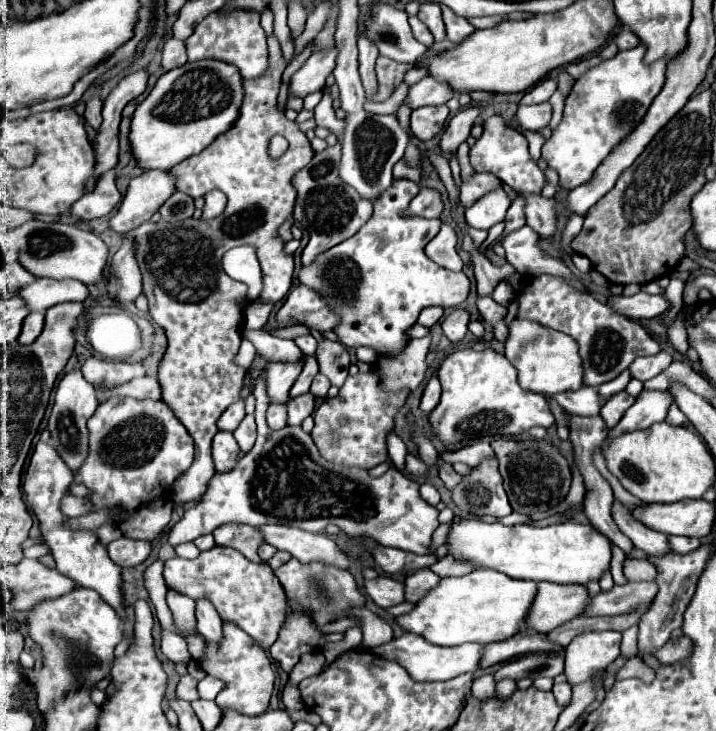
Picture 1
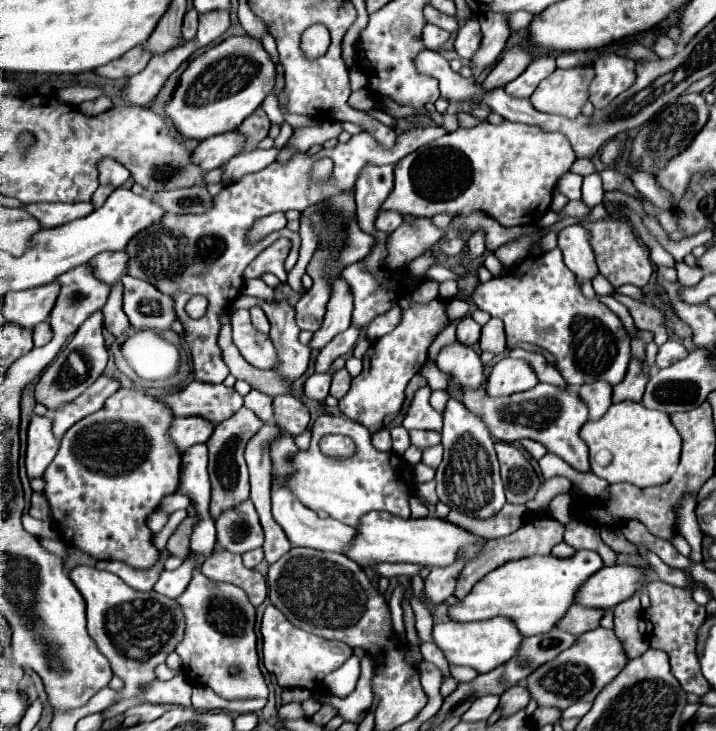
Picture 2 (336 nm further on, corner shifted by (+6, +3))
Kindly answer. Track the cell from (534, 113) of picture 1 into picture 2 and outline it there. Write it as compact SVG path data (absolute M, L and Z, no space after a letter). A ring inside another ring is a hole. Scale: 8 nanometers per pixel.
M576 66L568 70L556 68L546 80L540 82L530 102L536 110L576 118L588 102L588 86L594 78L592 66Z

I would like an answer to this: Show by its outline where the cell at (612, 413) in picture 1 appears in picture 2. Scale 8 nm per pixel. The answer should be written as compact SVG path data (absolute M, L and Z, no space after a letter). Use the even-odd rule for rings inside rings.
M632 358L626 378L614 386L614 402L622 402L622 400L632 400L632 402L640 402L644 396L648 384L648 374L644 372L640 360Z

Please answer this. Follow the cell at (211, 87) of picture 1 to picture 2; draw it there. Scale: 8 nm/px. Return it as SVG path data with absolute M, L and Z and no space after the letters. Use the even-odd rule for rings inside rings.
M232 36L208 48L208 52L188 64L172 100L166 106L166 114L186 138L206 140L210 136L236 130L246 116L250 116L264 102L264 98L274 92L276 76L276 64L262 48L260 40L252 36Z

